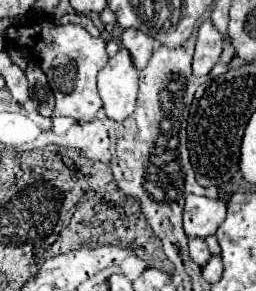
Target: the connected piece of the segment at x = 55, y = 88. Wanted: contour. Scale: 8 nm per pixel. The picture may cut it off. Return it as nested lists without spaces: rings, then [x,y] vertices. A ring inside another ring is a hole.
[[[40,16],[38,24],[38,40],[36,40],[36,60],[42,66],[42,72],[48,78],[48,84],[56,98],[54,116],[70,116],[80,124],[86,124],[94,118],[94,114],[102,108],[96,76],[106,66],[106,42],[102,38],[90,36],[78,24],[54,24],[50,18]]]

